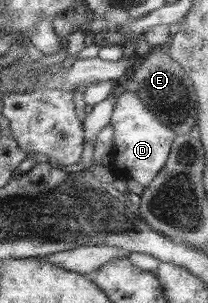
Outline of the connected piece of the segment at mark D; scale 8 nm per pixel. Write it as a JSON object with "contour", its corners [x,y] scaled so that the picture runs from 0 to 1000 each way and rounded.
{"contour":[[[601,300],[558,327],[529,413],[543,416],[548,446],[519,551],[558,584],[596,581],[673,614],[716,614],[817,508],[841,436],[731,376],[654,300]]]}

